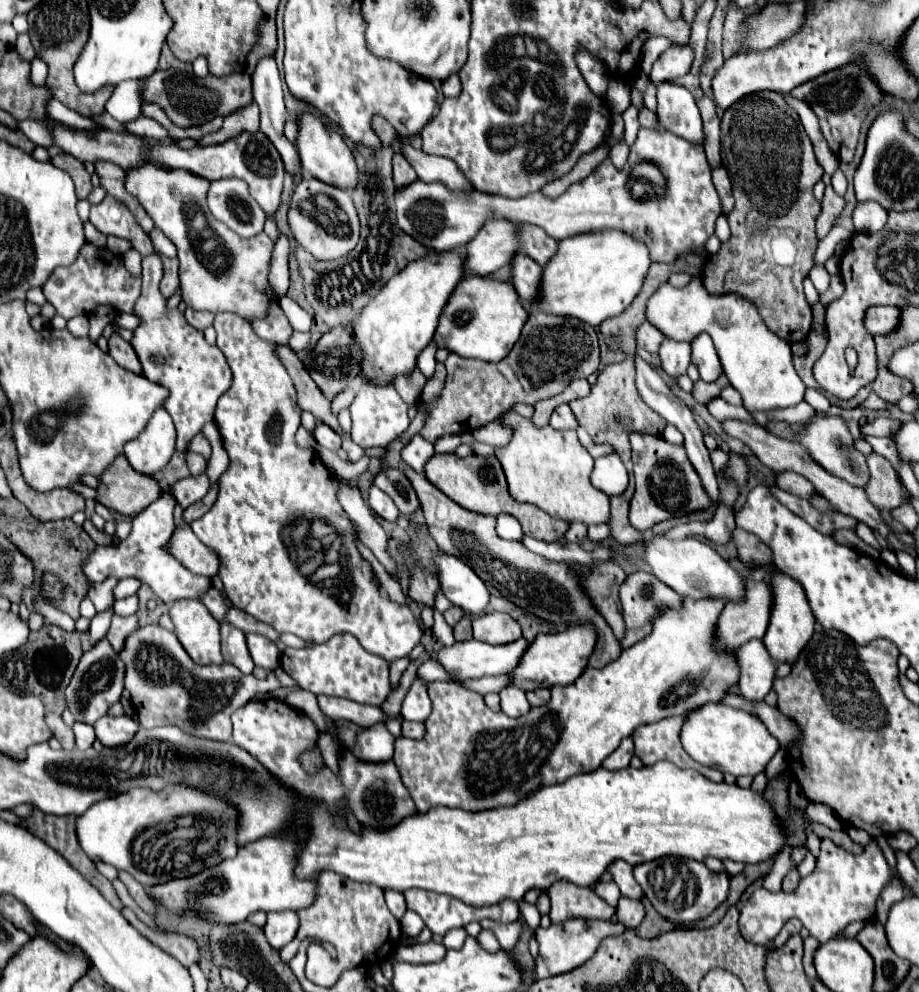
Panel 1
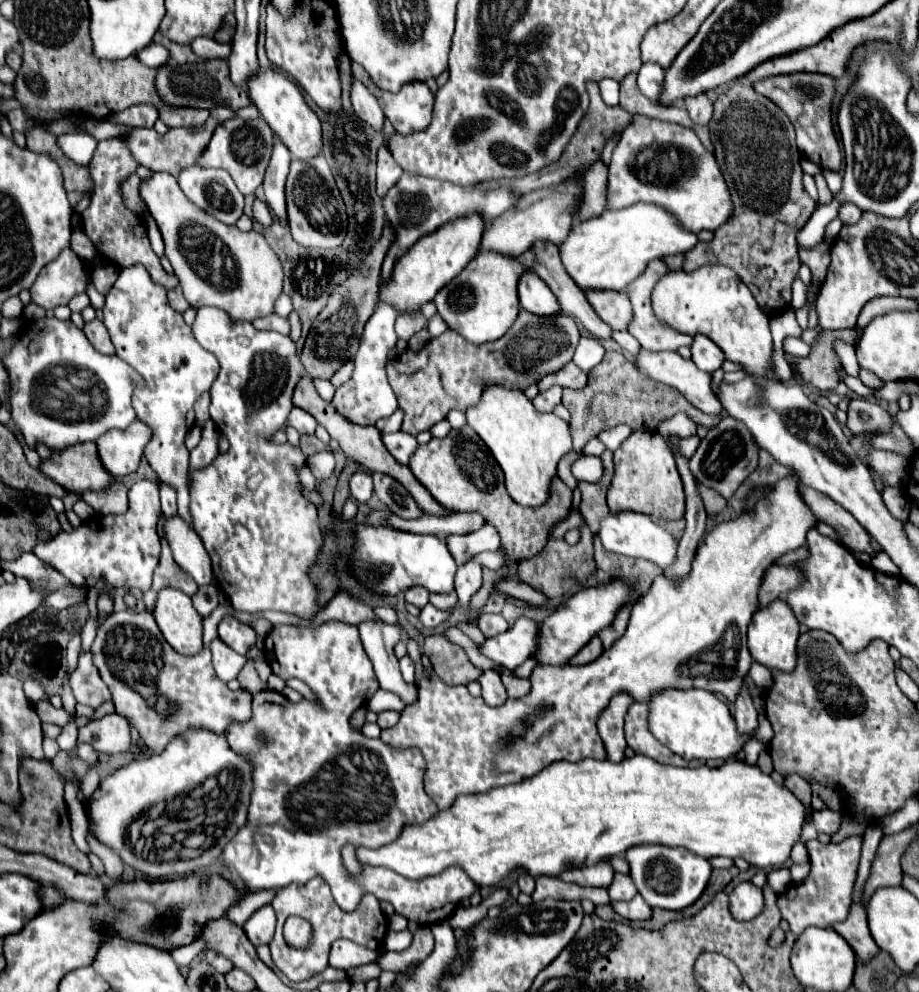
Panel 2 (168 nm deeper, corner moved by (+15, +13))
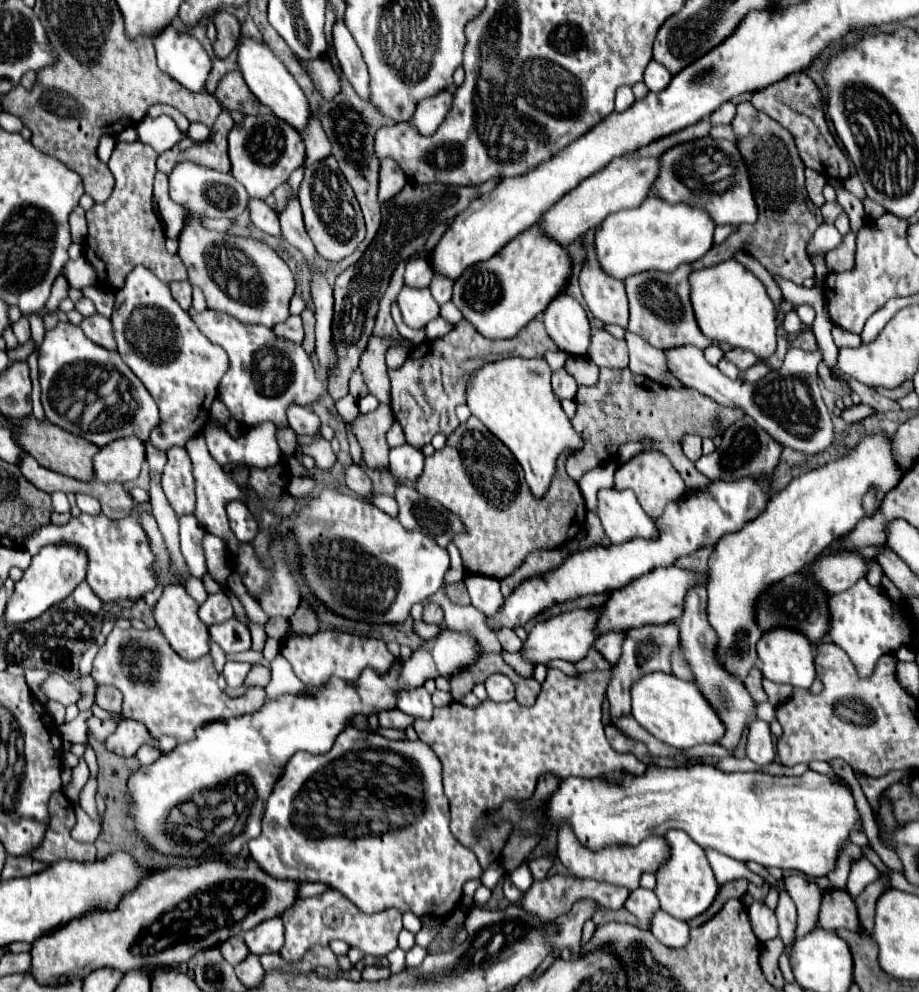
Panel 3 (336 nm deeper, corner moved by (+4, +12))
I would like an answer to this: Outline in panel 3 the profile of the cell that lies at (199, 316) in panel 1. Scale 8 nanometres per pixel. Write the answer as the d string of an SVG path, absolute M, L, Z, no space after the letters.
M175 282L175 284L169 284L169 288L171 288L173 298L179 302L179 306L183 310L189 310L191 308L191 284L189 282Z

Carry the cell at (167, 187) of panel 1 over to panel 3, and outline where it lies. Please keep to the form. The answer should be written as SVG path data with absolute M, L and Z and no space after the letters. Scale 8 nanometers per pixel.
M187 212L187 220L185 226L179 234L179 250L177 250L179 258L183 260L187 274L189 274L189 282L191 286L201 288L207 308L211 310L219 310L225 312L229 316L235 316L239 322L243 324L261 324L267 328L273 328L275 324L287 320L289 316L289 300L295 294L295 278L291 268L287 266L287 262L265 242L255 240L255 238L241 238L241 236L229 236L223 232L215 232L209 230L201 216L197 212Z

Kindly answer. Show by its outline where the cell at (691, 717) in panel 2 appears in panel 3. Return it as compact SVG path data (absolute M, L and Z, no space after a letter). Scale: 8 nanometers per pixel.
M653 672L643 676L631 688L631 698L635 720L657 740L673 748L689 750L697 744L719 744L719 740L725 736L723 720L693 682L679 680L673 674Z

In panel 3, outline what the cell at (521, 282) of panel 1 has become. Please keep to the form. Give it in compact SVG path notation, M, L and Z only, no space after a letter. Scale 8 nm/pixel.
M565 292L555 296L551 304L543 310L541 318L547 334L561 350L575 356L587 354L591 328L585 310L573 296Z

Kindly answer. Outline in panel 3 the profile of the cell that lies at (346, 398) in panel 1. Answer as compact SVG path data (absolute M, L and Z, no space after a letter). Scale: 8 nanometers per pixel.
M373 336L359 360L359 370L363 374L363 380L369 392L375 394L379 402L391 404L391 382L387 376L387 364L385 364L387 346L389 346L389 340Z

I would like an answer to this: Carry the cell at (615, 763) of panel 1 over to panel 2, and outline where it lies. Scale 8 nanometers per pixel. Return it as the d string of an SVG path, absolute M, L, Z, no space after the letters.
M616 693L610 703L604 707L604 711L598 715L598 733L606 745L608 759L612 763L620 763L624 759L626 751L626 739L624 739L624 715L628 707L634 703L634 699L628 693Z

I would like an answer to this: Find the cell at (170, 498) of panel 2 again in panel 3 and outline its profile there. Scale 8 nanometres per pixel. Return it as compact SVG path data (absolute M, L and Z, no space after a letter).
M193 514L179 516L179 526L181 526L181 552L185 556L185 562L191 568L191 574L201 578L207 572L207 564L201 548L201 538L205 530L195 520Z

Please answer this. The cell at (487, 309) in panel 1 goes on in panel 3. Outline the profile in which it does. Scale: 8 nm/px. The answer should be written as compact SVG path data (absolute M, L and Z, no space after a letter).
M537 226L527 228L505 244L493 258L473 264L453 286L453 304L485 338L513 338L547 308L551 296L563 292L571 274L571 260L561 244L543 236Z

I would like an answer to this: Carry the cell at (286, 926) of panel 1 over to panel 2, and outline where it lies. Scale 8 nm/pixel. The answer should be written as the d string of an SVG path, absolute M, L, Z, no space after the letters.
M266 905L262 909L258 909L244 925L244 933L250 939L252 945L268 945L272 941L274 935L274 927L276 927L276 915L272 905Z

